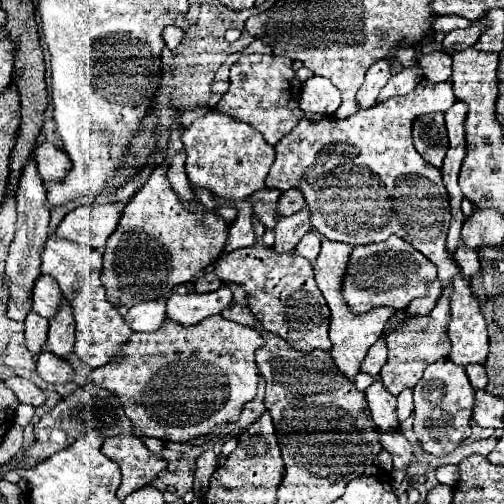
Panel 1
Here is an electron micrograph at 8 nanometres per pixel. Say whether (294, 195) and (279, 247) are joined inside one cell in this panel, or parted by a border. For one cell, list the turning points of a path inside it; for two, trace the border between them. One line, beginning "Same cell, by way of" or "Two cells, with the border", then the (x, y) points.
Two cells, with the border (277, 218), (291, 217), (292, 215), (298, 213), (298, 211), (301, 211), (305, 206)

